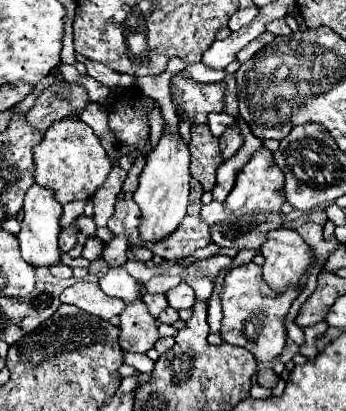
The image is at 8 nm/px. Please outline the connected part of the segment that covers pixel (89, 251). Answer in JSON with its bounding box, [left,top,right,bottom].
[82,237,104,261]

